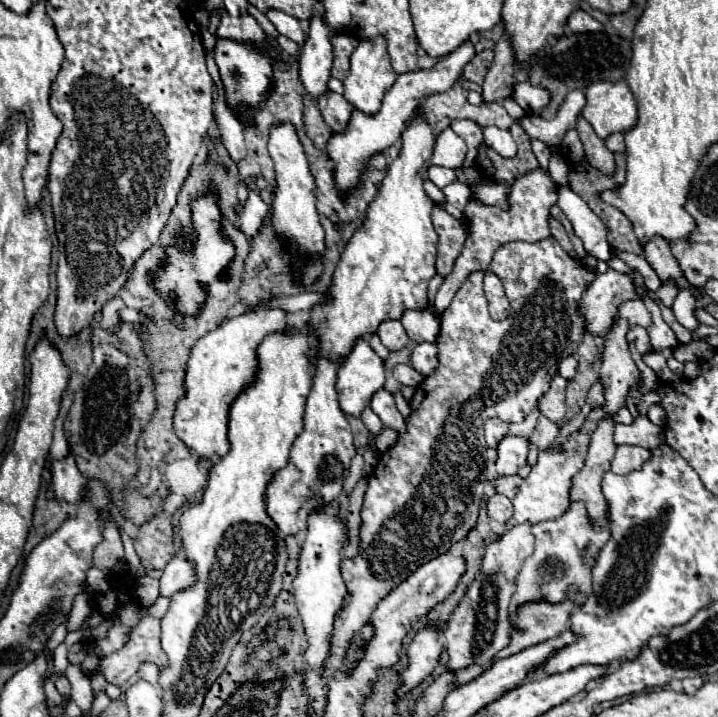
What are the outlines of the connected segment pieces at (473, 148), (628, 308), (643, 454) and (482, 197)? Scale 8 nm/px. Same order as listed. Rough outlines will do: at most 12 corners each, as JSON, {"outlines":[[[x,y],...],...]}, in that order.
{"outlines":[[[472,120],[452,122],[468,144],[464,166],[476,166],[484,128]],[[628,300],[618,310],[628,326],[648,328],[650,312],[642,300]],[[618,446],[614,474],[630,474],[648,458],[640,446]],[[478,184],[472,198],[508,210],[510,186]]]}

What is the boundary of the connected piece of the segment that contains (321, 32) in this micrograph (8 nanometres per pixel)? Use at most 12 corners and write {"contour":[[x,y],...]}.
{"contour":[[312,18],[300,82],[318,102],[328,92],[332,30]]}

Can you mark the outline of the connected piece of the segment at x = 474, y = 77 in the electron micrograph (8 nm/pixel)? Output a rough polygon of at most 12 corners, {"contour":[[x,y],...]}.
{"contour":[[492,50],[476,54],[464,66],[462,78],[482,84]]}

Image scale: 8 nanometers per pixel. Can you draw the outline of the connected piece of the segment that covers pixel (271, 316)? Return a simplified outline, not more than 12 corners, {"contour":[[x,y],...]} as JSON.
{"contour":[[256,302],[190,352],[176,436],[202,460],[230,450],[230,404],[288,312]]}

